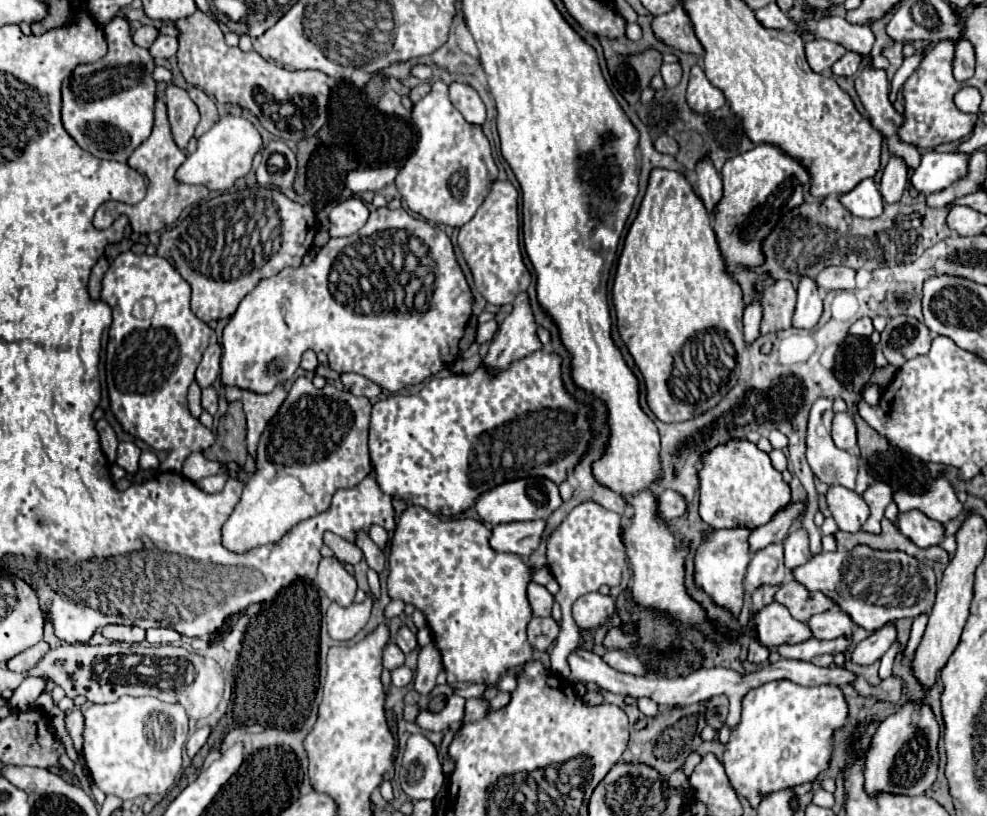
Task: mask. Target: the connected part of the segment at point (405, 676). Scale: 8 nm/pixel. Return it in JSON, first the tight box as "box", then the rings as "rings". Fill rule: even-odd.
{"box":[391,666,413,688],"rings":[[[399,666],[391,672],[391,682],[397,686],[397,688],[403,688],[407,686],[409,682],[413,680],[413,672],[407,668],[407,666]]]}

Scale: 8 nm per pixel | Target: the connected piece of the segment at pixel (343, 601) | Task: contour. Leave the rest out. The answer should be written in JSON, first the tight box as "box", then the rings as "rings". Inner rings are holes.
{"box":[317,558,357,606],"rings":[[[335,558],[321,560],[317,570],[317,586],[331,602],[339,606],[351,606],[357,592],[355,578]]]}

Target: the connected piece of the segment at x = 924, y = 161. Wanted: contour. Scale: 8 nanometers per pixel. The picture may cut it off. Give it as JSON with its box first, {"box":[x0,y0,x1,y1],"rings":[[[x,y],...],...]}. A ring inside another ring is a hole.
{"box":[911,150,969,192],"rings":[[[929,150],[923,154],[919,168],[911,176],[911,184],[923,192],[941,192],[953,182],[965,178],[969,172],[969,154],[963,152],[935,152]]]}

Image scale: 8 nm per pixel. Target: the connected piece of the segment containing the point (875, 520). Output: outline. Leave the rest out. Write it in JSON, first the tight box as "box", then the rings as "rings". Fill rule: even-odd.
{"box":[863,482,893,534],"rings":[[[873,482],[865,494],[863,494],[863,500],[867,502],[871,514],[869,514],[869,520],[863,524],[863,530],[869,532],[869,534],[879,534],[881,532],[881,520],[883,520],[883,514],[885,514],[885,508],[887,504],[893,500],[893,492],[887,484],[881,484],[881,482]]]}

